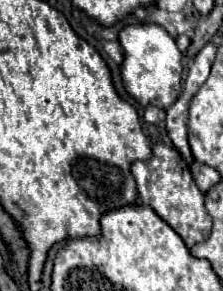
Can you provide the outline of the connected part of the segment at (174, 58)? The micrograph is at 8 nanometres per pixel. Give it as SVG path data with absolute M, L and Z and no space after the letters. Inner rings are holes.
M155 23L129 25L119 35L125 61L121 65L121 77L125 89L139 101L139 105L157 105L167 109L173 105L181 93L181 73L183 73L183 55L177 49L173 37Z

